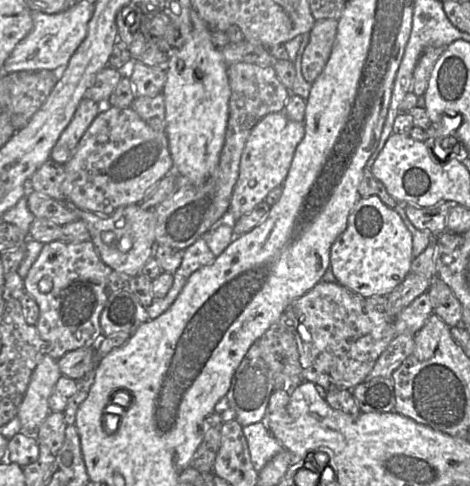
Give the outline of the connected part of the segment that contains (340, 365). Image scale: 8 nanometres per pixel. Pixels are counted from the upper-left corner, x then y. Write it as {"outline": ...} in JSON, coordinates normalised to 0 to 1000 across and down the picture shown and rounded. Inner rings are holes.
{"outline":[[[681,576],[660,599],[655,599],[645,609],[628,615],[621,623],[617,623],[611,636],[615,634],[621,634],[621,642],[628,644],[630,652],[628,698],[636,726],[636,745],[643,757],[645,782],[670,788],[685,805],[749,802],[762,790],[772,786],[779,780],[779,774],[796,755],[802,739],[821,718],[832,700],[845,689],[840,679],[843,650],[830,650],[830,646],[821,642],[796,638],[791,632],[779,626],[779,615],[772,609],[723,586],[719,580],[698,580]]]}

